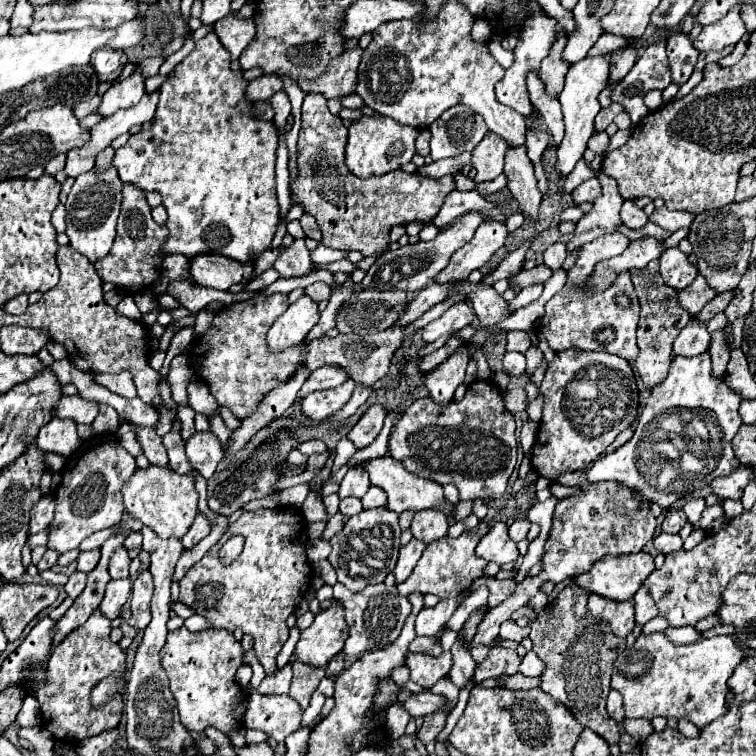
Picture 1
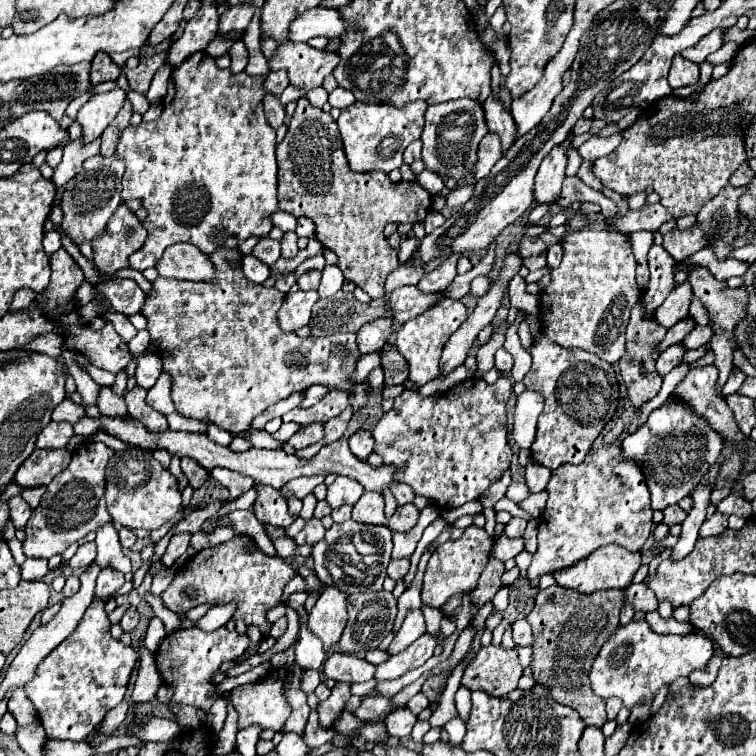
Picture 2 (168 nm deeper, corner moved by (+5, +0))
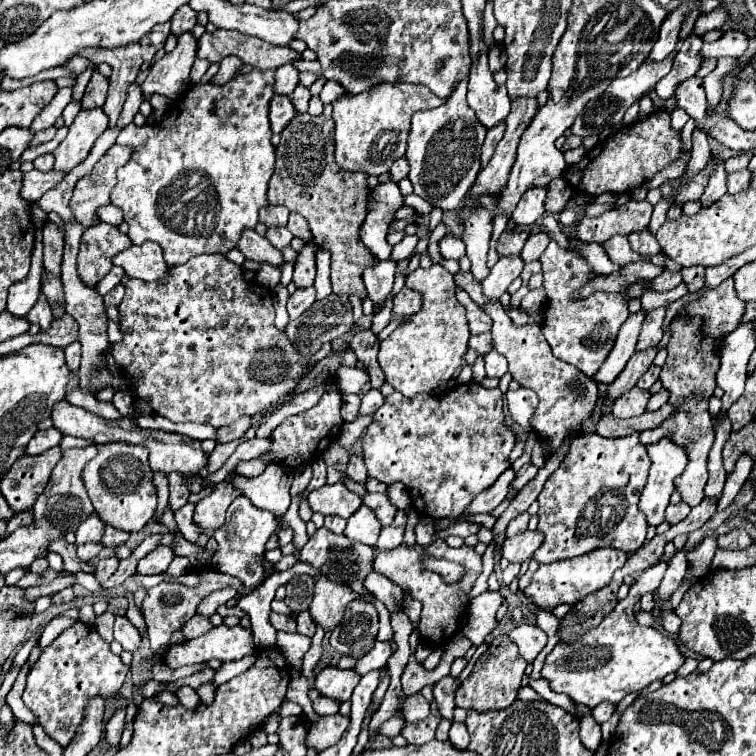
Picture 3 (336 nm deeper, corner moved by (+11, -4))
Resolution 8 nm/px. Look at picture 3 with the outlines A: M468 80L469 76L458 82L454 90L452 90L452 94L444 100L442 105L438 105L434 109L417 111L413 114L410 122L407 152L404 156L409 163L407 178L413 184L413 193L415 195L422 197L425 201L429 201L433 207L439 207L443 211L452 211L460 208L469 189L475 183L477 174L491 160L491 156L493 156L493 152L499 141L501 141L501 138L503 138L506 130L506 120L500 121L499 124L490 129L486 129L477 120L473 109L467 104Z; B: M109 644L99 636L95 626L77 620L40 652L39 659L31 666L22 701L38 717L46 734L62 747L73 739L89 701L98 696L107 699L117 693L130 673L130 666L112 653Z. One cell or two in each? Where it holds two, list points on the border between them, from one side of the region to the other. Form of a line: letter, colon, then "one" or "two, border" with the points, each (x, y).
A: two, border (487, 129), (480, 151), (481, 167)
B: one

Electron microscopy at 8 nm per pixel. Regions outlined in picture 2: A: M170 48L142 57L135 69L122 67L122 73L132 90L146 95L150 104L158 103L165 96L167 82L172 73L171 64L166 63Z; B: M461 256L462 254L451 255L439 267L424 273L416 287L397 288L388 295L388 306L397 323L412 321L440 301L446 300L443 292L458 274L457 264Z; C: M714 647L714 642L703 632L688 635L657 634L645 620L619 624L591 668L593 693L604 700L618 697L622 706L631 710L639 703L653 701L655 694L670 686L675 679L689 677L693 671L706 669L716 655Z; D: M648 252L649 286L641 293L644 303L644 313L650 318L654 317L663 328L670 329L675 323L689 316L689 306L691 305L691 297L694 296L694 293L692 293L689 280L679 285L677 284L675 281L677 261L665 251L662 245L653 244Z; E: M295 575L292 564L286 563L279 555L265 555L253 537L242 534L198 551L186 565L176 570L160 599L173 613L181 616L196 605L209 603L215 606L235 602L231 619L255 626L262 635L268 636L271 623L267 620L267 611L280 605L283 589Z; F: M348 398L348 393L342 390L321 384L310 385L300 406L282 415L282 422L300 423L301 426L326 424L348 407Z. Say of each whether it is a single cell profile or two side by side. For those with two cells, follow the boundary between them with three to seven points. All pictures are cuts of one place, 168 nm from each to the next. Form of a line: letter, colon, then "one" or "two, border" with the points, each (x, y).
A: two, border (165, 61), (154, 72), (146, 94)
B: two, border (416, 287), (422, 292), (443, 291)
C: one
D: two, border (677, 284), (666, 295), (654, 311), (653, 316)
E: one
F: two, border (330, 388), (312, 405), (299, 406)

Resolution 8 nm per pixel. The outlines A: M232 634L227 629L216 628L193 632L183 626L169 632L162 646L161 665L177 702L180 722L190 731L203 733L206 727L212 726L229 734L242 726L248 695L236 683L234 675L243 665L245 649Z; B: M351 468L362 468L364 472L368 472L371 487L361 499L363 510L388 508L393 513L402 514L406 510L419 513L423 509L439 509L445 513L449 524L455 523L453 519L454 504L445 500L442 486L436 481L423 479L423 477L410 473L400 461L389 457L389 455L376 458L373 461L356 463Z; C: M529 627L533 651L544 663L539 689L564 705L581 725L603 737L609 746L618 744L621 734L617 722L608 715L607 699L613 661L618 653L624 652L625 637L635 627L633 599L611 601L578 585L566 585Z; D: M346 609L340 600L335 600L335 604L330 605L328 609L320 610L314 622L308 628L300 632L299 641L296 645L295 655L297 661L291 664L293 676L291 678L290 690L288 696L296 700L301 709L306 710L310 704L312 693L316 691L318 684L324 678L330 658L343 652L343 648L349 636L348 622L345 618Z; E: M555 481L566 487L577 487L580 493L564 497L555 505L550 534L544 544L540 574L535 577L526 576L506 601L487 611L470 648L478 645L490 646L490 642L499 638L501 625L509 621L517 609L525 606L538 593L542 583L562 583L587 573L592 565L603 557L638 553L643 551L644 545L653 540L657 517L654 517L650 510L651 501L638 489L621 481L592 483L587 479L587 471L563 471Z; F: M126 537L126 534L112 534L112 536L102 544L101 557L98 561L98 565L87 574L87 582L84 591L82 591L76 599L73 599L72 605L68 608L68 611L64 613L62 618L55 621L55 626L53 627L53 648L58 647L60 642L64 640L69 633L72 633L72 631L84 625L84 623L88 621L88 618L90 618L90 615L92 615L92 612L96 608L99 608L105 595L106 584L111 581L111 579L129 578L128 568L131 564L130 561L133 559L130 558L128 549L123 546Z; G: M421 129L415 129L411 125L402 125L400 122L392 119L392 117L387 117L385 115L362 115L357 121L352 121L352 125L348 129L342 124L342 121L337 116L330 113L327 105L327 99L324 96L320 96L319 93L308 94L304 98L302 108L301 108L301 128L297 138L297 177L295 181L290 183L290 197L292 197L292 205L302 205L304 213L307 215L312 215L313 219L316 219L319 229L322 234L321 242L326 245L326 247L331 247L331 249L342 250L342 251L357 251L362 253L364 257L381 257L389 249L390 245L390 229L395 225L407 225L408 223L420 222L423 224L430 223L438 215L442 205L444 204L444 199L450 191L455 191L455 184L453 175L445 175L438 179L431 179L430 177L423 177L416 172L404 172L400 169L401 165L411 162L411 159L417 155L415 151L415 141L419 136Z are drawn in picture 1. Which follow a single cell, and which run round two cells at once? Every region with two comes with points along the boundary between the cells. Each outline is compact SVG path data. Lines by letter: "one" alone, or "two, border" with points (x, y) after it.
A: one
B: two, border (371, 486), (375, 485), (384, 493), (387, 507)
C: two, border (591, 594), (587, 599), (587, 611), (601, 617), (617, 636), (624, 638)
D: two, border (297, 660), (311, 664), (325, 667)
E: one
F: two, border (122, 546), (119, 545), (109, 556), (107, 571), (111, 578)
G: two, border (348, 129), (344, 162), (356, 176), (368, 177), (383, 174), (396, 168), (399, 169)

